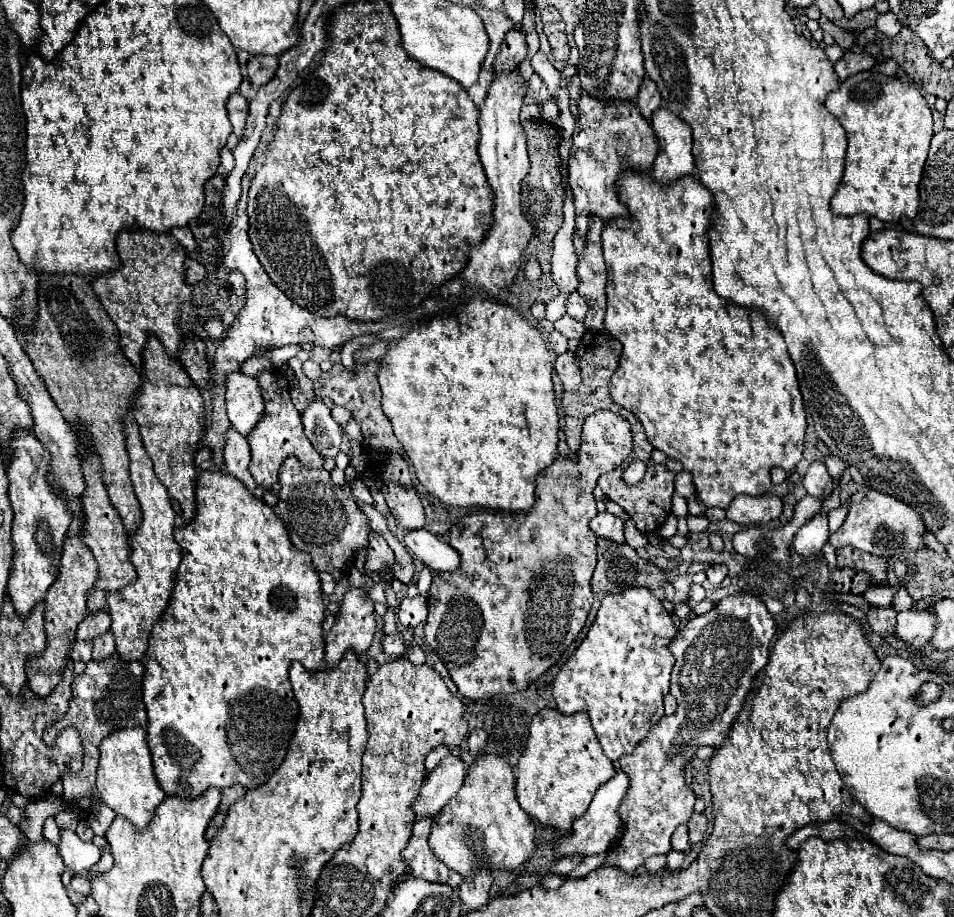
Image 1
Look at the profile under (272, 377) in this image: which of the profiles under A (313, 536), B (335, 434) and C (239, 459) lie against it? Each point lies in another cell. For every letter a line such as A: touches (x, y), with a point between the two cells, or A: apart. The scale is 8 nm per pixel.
A: touches (297, 460)
B: touches (309, 439)
C: touches (250, 461)

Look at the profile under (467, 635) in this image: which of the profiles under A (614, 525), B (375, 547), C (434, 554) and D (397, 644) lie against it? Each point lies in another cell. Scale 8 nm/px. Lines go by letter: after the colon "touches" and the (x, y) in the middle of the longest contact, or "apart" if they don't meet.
A: touches (591, 527)
B: apart
C: touches (456, 566)
D: apart

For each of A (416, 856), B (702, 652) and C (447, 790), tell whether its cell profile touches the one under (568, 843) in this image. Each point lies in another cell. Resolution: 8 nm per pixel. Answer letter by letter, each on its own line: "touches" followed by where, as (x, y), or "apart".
A: apart
B: touches (618, 808)
C: apart

